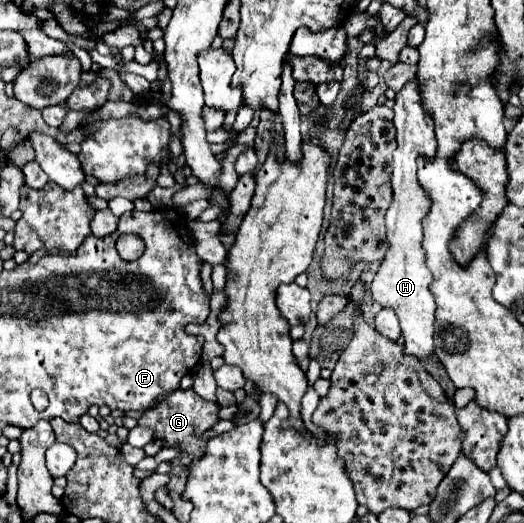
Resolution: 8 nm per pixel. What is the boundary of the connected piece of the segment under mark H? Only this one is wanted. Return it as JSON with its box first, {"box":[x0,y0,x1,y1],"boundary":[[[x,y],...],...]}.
{"box":[370,81,436,363],"boundary":[[[410,81],[398,95],[394,105],[394,125],[396,125],[396,151],[394,151],[394,169],[392,169],[392,189],[394,201],[386,213],[386,227],[388,227],[388,253],[384,263],[380,265],[370,293],[374,301],[384,307],[392,309],[402,325],[404,337],[404,353],[416,357],[420,363],[430,363],[434,357],[434,297],[428,291],[432,281],[430,271],[424,265],[424,249],[422,249],[422,225],[420,221],[430,209],[428,195],[418,183],[416,177],[416,157],[436,153],[436,137],[434,137],[434,121],[424,113],[420,105],[418,83]]]}

